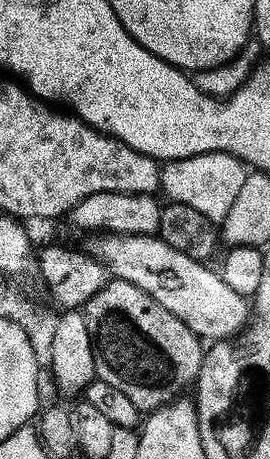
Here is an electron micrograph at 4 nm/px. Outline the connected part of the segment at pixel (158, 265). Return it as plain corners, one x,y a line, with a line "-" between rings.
98,234
93,238
88,251
101,260
107,273
124,282
132,282
132,286
140,286
144,294
156,298
164,310
176,314
176,318
203,341
228,340
247,327
252,316
247,297
236,294
221,274
205,268
208,266
203,261
176,250
157,235

